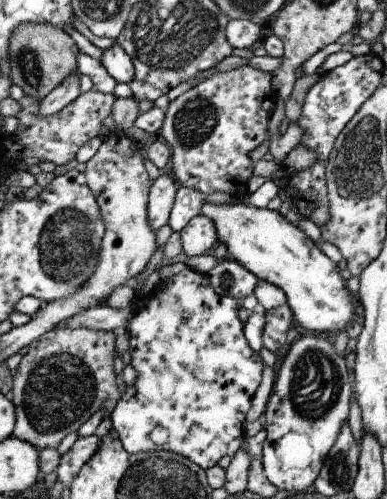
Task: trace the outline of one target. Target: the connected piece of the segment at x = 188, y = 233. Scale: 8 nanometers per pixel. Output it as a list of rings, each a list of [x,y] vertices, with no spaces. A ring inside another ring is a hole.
[[[202,214],[192,218],[180,231],[183,252],[187,257],[203,256],[218,241],[214,222]]]

